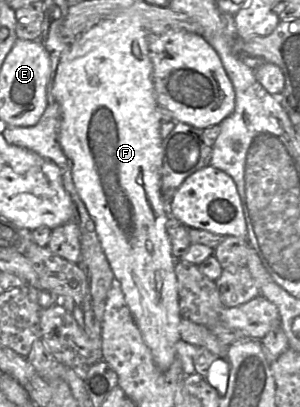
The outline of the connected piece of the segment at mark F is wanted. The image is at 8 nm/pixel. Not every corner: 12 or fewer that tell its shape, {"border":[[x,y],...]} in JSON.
{"border":[[150,36],[63,51],[58,142],[154,363],[180,339]]}

